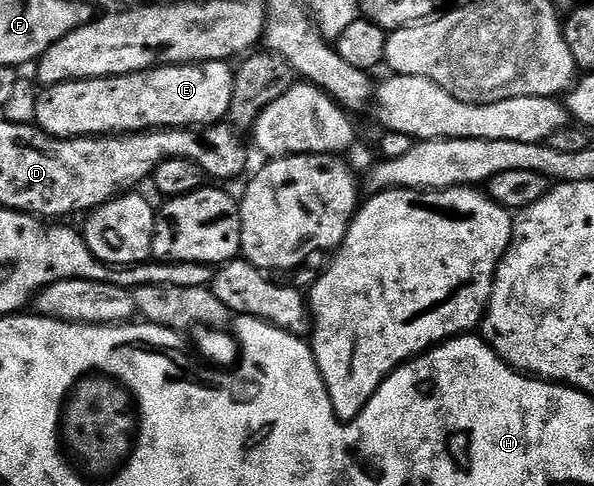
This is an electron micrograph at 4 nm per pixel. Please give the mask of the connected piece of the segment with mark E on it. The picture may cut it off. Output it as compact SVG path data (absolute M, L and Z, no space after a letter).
M212 60L206 64L158 66L126 76L104 76L94 80L68 80L62 84L50 84L39 91L39 106L35 106L35 124L47 134L64 140L76 136L111 136L159 128L191 128L216 124L229 115L234 71L232 63Z

